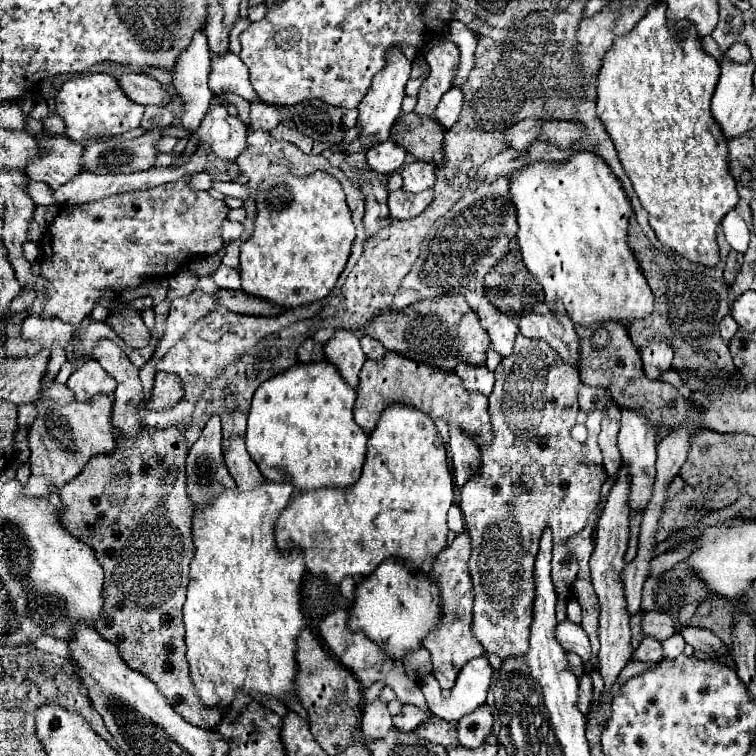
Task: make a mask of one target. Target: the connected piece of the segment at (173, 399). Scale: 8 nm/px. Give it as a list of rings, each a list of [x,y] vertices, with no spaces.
[[[157,372],[155,384],[153,384],[153,396],[151,396],[151,400],[145,400],[141,404],[141,408],[151,408],[157,412],[163,412],[163,410],[175,406],[183,396],[185,396],[185,390],[183,390],[179,376],[167,374],[167,372]]]

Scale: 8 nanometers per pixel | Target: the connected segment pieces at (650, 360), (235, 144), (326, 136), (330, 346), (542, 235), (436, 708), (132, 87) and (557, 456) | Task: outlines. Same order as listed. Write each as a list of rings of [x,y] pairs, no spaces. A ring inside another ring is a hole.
[[[653,342],[641,350],[641,360],[645,374],[653,380],[659,380],[659,376],[671,368],[673,350],[665,342]]]
[[[211,106],[197,132],[191,134],[179,165],[187,162],[201,142],[207,142],[219,160],[233,162],[247,148],[247,126],[241,118],[229,116],[225,106]]]
[[[305,100],[299,106],[293,106],[293,116],[291,116],[291,120],[295,122],[295,126],[301,134],[305,134],[317,142],[329,142],[329,144],[341,142],[345,132],[357,124],[357,118],[359,118],[357,110],[337,108],[331,104],[323,104],[321,100]]]
[[[337,330],[335,336],[325,344],[325,356],[331,364],[335,364],[335,368],[339,368],[339,374],[345,378],[345,382],[357,390],[359,370],[367,360],[357,334],[349,330]]]
[[[577,152],[575,156],[571,156],[565,164],[529,164],[517,172],[511,174],[511,198],[513,198],[513,204],[517,208],[517,220],[519,220],[519,232],[517,232],[517,240],[519,240],[519,246],[521,246],[521,254],[523,254],[523,262],[527,266],[527,270],[537,278],[537,282],[543,286],[545,290],[545,300],[547,304],[551,304],[551,308],[555,310],[555,302],[559,300],[565,308],[565,314],[579,326],[587,326],[587,328],[595,328],[599,326],[601,322],[607,322],[607,320],[615,320],[615,322],[621,322],[625,328],[631,326],[631,322],[635,320],[643,320],[645,316],[651,316],[653,312],[653,292],[641,272],[641,266],[637,262],[637,258],[633,256],[633,250],[629,248],[629,218],[633,216],[633,206],[619,182],[619,178],[611,172],[611,168],[605,164],[603,158],[599,158],[597,154],[593,152]]]
[[[479,656],[463,666],[449,698],[441,696],[439,682],[433,674],[421,678],[421,692],[425,694],[433,716],[439,716],[443,720],[459,720],[485,702],[487,690],[491,686],[491,676],[493,668],[489,660],[485,656]]]
[[[123,74],[119,76],[119,84],[123,88],[123,92],[137,104],[141,106],[167,106],[173,98],[173,94],[169,94],[161,82],[157,82],[155,78],[151,78],[149,74]]]
[[[523,334],[517,336],[513,354],[503,358],[495,370],[495,388],[489,394],[489,414],[495,430],[491,446],[481,450],[481,474],[471,478],[461,488],[461,512],[467,532],[471,536],[469,574],[475,590],[473,606],[473,634],[489,654],[497,654],[501,660],[521,658],[529,648],[531,608],[535,600],[535,556],[539,552],[539,540],[545,528],[553,532],[553,582],[557,596],[567,600],[573,592],[571,586],[579,572],[577,560],[567,548],[567,538],[579,534],[591,512],[601,502],[601,486],[607,480],[603,466],[585,460],[585,444],[571,438],[571,428],[579,414],[577,388],[581,384],[579,372],[565,364],[551,346],[543,340],[529,340]]]

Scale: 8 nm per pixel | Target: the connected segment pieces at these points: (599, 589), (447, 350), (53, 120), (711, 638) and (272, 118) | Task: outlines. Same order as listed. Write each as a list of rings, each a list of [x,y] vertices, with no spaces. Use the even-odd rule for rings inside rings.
[[[621,468],[619,478],[615,480],[609,498],[605,500],[603,512],[597,522],[597,538],[595,538],[595,550],[591,556],[591,582],[595,586],[597,598],[599,598],[599,666],[597,672],[603,676],[605,690],[603,694],[607,700],[613,700],[611,686],[617,682],[619,672],[623,666],[631,660],[633,648],[631,648],[631,630],[629,630],[629,612],[625,608],[625,592],[623,592],[623,570],[625,570],[625,552],[627,552],[627,540],[629,540],[629,506],[627,506],[627,496],[629,496],[629,476],[627,470]]]
[[[445,294],[431,300],[415,302],[399,312],[385,312],[373,320],[363,334],[379,340],[389,352],[397,352],[409,360],[453,372],[457,364],[483,366],[489,348],[489,336],[481,328],[477,314],[469,308],[463,296]]]
[[[47,116],[43,124],[45,124],[47,134],[63,134],[63,122],[59,120],[59,116]]]
[[[685,626],[681,630],[681,636],[685,638],[687,644],[691,644],[695,650],[703,650],[709,654],[721,654],[727,650],[727,646],[709,630],[705,628],[695,628],[695,626]]]
[[[251,102],[251,124],[249,124],[249,132],[255,130],[273,130],[277,124],[281,124],[285,118],[281,116],[281,112],[267,104],[267,102]]]

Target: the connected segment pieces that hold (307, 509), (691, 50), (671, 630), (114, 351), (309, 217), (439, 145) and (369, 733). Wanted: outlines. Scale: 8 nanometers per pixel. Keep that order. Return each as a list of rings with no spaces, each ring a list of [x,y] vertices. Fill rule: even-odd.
[[[393,404],[385,408],[375,432],[369,436],[367,458],[357,484],[345,492],[341,488],[319,488],[293,496],[275,524],[275,540],[283,554],[297,548],[305,556],[309,572],[323,576],[329,584],[337,586],[345,576],[371,576],[387,558],[403,560],[411,570],[421,570],[425,560],[435,558],[445,548],[445,536],[449,532],[447,515],[451,504],[453,478],[447,466],[445,446],[433,420],[421,410]]]
[[[655,2],[647,10],[647,16],[629,34],[615,38],[615,46],[611,48],[611,52],[607,52],[607,56],[603,60],[603,66],[601,66],[601,72],[599,72],[599,78],[597,78],[597,118],[603,122],[605,132],[611,136],[611,140],[617,148],[621,166],[627,172],[627,176],[631,178],[633,188],[635,188],[641,204],[649,212],[649,224],[655,230],[657,240],[661,244],[665,244],[667,248],[675,250],[685,260],[695,262],[695,264],[703,264],[703,266],[709,266],[709,268],[717,266],[717,262],[719,262],[717,224],[739,202],[739,194],[737,194],[737,188],[735,188],[735,178],[731,176],[729,162],[727,162],[727,138],[723,136],[723,132],[719,132],[719,124],[715,124],[715,118],[711,116],[711,108],[709,108],[713,90],[717,86],[717,78],[719,78],[719,62],[701,48],[701,40],[697,38],[695,30],[691,30],[691,26],[689,26],[689,30],[685,30],[683,40],[675,40],[675,32],[667,24],[667,18],[665,18],[665,4],[663,2]]]
[[[647,612],[643,618],[643,634],[663,642],[675,634],[675,622],[663,612]]]
[[[101,340],[93,348],[93,358],[117,380],[117,390],[115,390],[115,406],[113,406],[113,426],[119,430],[123,438],[135,438],[141,430],[147,428],[145,420],[137,414],[137,406],[143,402],[143,388],[139,382],[139,370],[129,362],[125,352],[111,340]]]
[[[315,172],[305,178],[269,178],[257,190],[257,218],[253,236],[241,244],[241,290],[281,308],[299,308],[325,298],[343,272],[355,226],[341,184]]]
[[[411,112],[395,120],[391,128],[391,140],[415,158],[439,166],[443,164],[443,132],[445,128],[437,120],[427,118],[425,134],[425,116]]]
[[[375,698],[371,704],[365,704],[361,728],[367,738],[377,740],[377,738],[387,736],[391,726],[393,726],[393,720],[387,710],[387,702],[383,702],[381,698]]]

